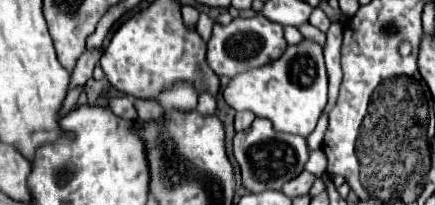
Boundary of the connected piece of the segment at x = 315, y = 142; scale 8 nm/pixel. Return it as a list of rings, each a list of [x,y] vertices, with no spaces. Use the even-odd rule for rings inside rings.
[[[319,117],[319,123],[317,123],[317,127],[315,127],[315,131],[307,137],[307,145],[309,145],[309,149],[313,151],[313,149],[319,149],[321,147],[321,143],[323,143],[323,137],[325,137],[325,131],[327,131],[327,117]]]

